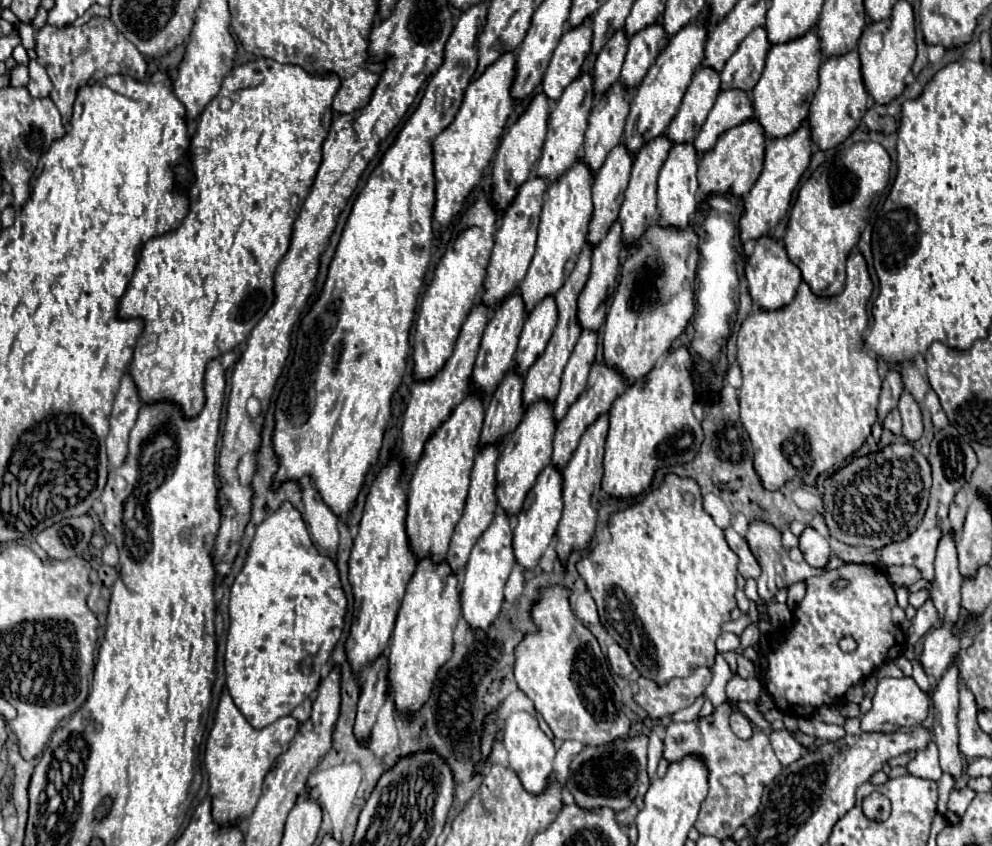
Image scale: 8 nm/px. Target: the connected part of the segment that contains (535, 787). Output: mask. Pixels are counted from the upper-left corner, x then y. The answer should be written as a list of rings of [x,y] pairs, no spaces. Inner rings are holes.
[[[522,711],[512,713],[504,721],[504,747],[510,753],[510,769],[520,777],[524,789],[532,795],[544,793],[548,789],[548,781],[550,781],[550,775],[552,775],[556,747],[546,737],[546,733],[540,729],[538,719],[534,719],[528,713],[522,713]]]

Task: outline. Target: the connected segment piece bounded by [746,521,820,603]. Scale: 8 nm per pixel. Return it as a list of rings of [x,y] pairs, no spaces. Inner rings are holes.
[[[760,521],[760,523],[752,523],[752,525],[748,527],[746,541],[748,541],[754,557],[758,559],[758,563],[760,563],[760,567],[762,567],[762,575],[758,577],[758,593],[760,593],[760,597],[762,597],[766,603],[770,603],[770,599],[772,599],[780,589],[786,589],[786,587],[790,587],[790,585],[794,585],[794,583],[806,581],[808,577],[820,573],[820,571],[816,571],[814,567],[808,567],[808,563],[804,563],[804,561],[802,561],[802,563],[792,561],[792,559],[788,557],[786,549],[784,549],[782,541],[780,541],[780,533],[778,533],[772,525],[768,525],[768,523],[762,523],[762,521]]]

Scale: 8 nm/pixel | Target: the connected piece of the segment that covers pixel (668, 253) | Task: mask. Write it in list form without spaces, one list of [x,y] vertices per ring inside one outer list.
[[[652,225],[640,239],[640,247],[632,249],[622,265],[622,277],[618,291],[612,299],[608,321],[604,323],[604,363],[616,369],[626,385],[634,385],[642,377],[646,377],[654,363],[664,355],[664,351],[672,345],[674,339],[686,329],[690,317],[694,315],[694,275],[698,263],[698,239],[692,229],[676,231],[668,227]]]

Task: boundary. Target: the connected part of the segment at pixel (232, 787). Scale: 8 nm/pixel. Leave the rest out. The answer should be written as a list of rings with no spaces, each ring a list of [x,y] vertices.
[[[224,689],[214,717],[214,727],[206,739],[204,753],[204,767],[208,771],[210,783],[208,793],[212,799],[212,817],[218,827],[238,827],[252,815],[262,795],[262,783],[266,773],[272,769],[276,759],[288,749],[296,731],[298,723],[290,715],[256,731],[244,719],[244,715],[240,715],[238,707],[232,703],[232,697]]]

